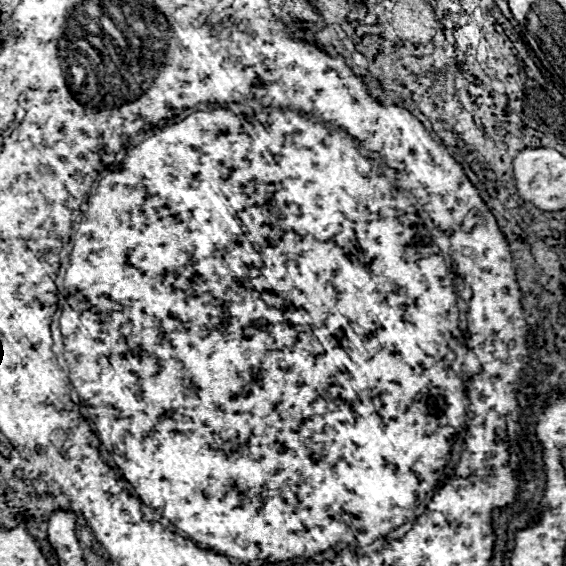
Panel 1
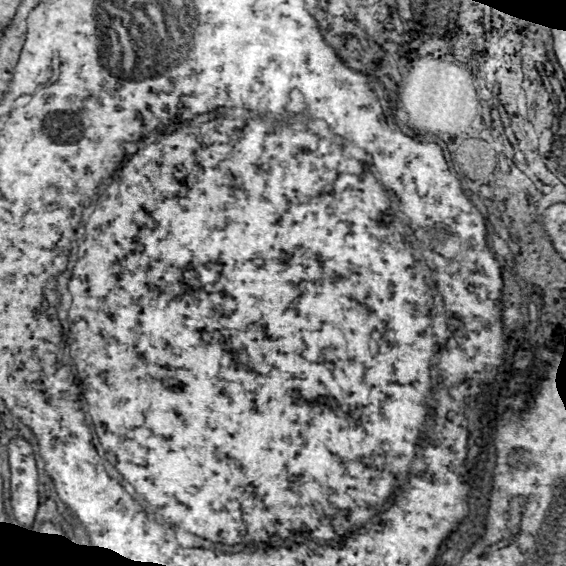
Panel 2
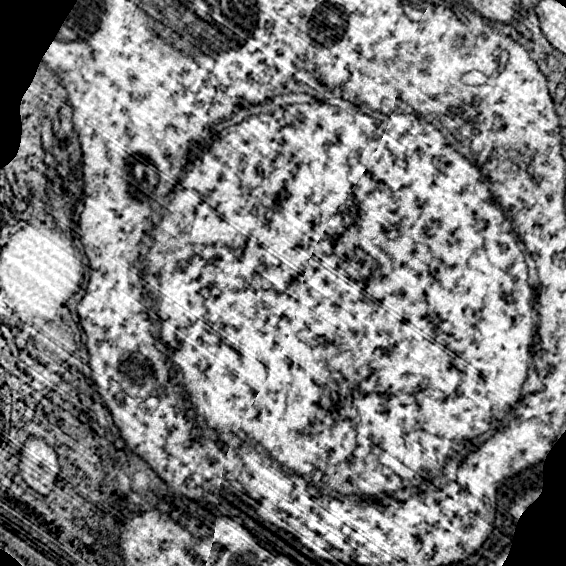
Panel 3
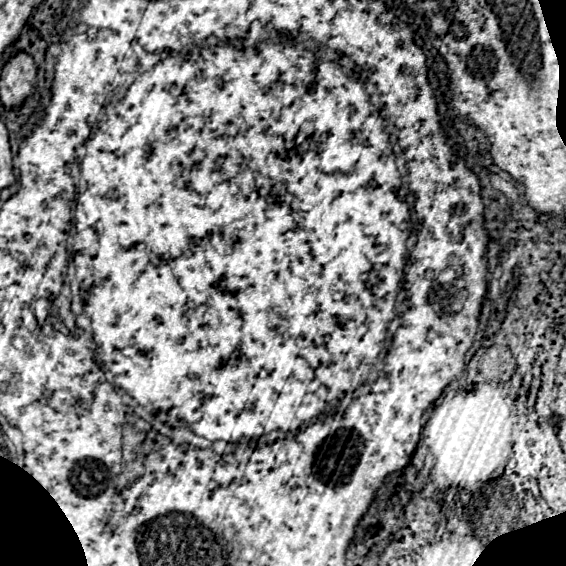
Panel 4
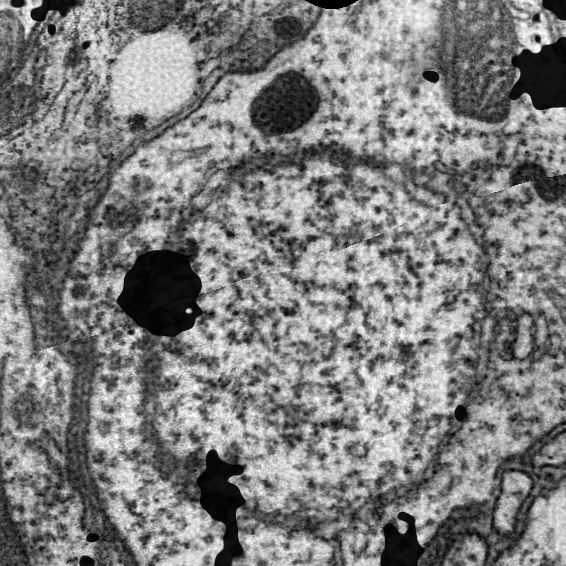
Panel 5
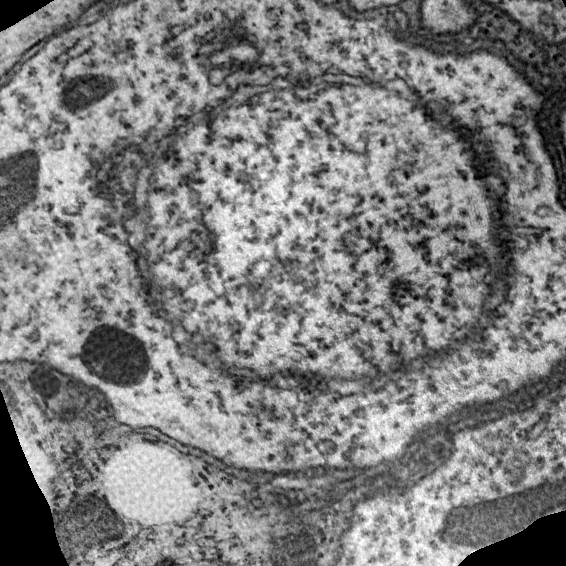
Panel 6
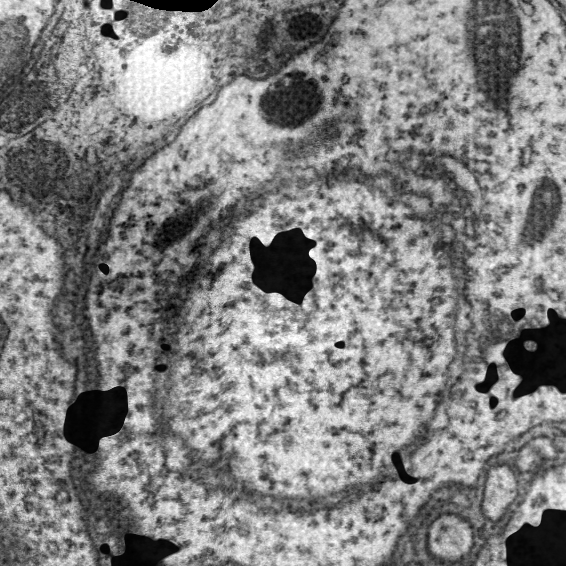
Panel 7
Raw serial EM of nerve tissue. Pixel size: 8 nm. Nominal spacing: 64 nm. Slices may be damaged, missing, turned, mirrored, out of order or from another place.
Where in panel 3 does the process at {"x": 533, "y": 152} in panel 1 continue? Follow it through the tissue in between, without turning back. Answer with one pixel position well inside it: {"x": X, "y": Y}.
{"x": 39, "y": 460}

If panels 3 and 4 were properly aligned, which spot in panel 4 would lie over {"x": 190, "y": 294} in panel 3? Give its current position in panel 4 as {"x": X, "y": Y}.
{"x": 359, "y": 331}

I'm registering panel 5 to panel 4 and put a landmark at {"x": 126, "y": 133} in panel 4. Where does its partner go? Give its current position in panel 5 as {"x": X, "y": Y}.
{"x": 383, "y": 477}

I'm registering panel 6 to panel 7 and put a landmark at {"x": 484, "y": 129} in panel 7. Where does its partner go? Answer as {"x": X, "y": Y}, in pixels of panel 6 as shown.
{"x": 55, "y": 173}

